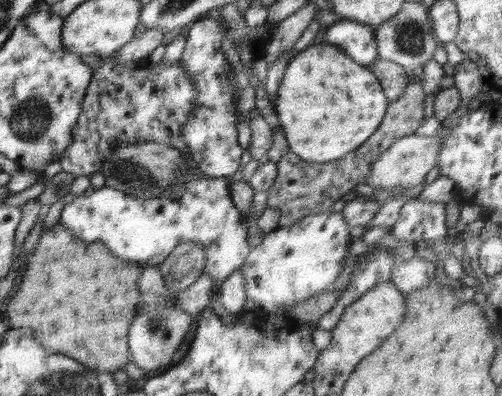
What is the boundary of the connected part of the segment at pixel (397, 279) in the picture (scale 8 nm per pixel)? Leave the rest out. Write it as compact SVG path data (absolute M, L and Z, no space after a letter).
M420 255L410 260L398 262L391 273L391 283L404 294L421 289L433 275L433 265L429 267Z

